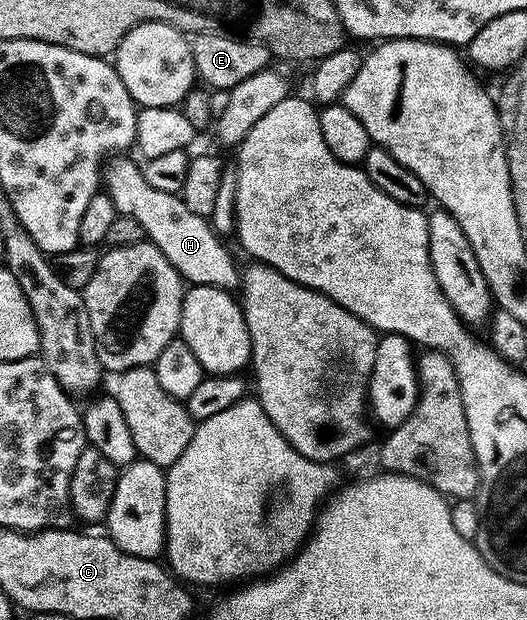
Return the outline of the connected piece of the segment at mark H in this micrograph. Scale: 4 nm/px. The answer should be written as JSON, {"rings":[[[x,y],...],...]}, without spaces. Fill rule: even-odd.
{"rings":[[[115,158],[106,165],[101,180],[109,198],[113,198],[116,213],[135,219],[141,226],[144,237],[158,246],[161,254],[177,269],[188,285],[204,284],[214,288],[235,290],[241,284],[241,268],[235,265],[231,252],[219,244],[221,237],[214,231],[206,216],[193,214],[185,206],[182,195],[165,194],[145,182],[142,167],[127,158]],[[112,163],[112,164],[111,164]]]}

